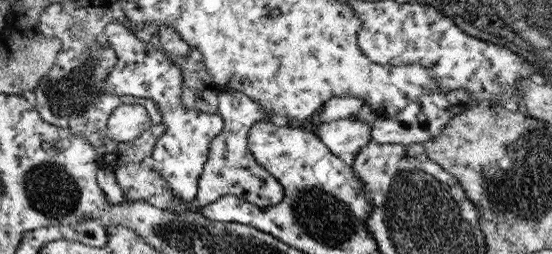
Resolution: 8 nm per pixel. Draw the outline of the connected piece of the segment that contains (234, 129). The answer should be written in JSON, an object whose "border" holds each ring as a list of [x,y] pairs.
{"border":[[[229,89],[218,95],[219,109],[218,114],[225,119],[225,127],[222,132],[211,141],[210,157],[205,165],[199,181],[199,192],[196,198],[201,208],[217,199],[224,197],[236,197],[245,199],[258,207],[265,208],[269,205],[280,203],[284,199],[284,192],[279,182],[262,165],[257,163],[255,156],[247,146],[249,131],[255,123],[259,121],[279,122],[277,117],[267,116],[265,108],[249,98],[243,92]]]}

